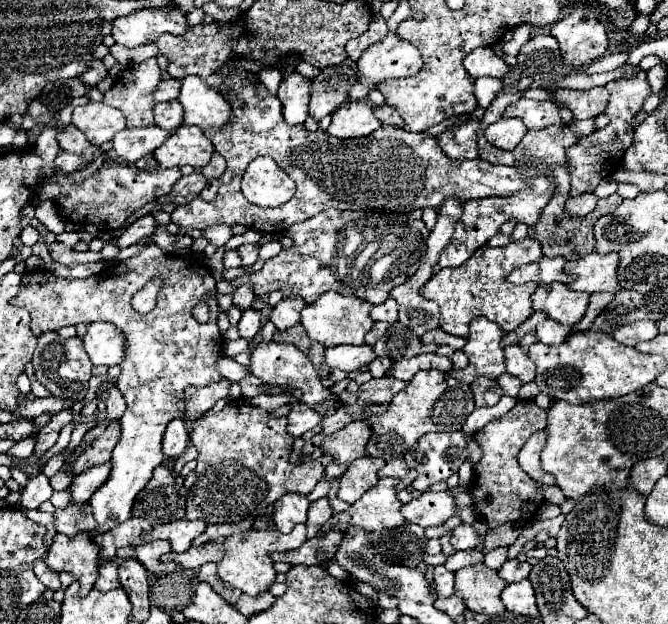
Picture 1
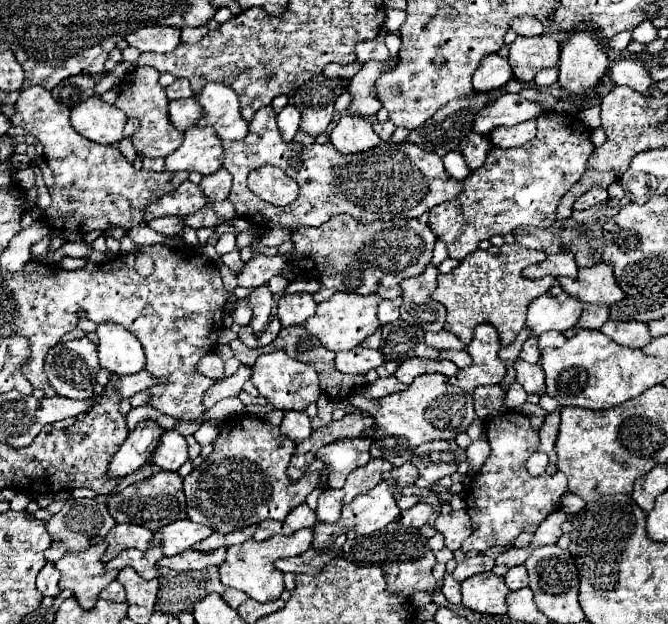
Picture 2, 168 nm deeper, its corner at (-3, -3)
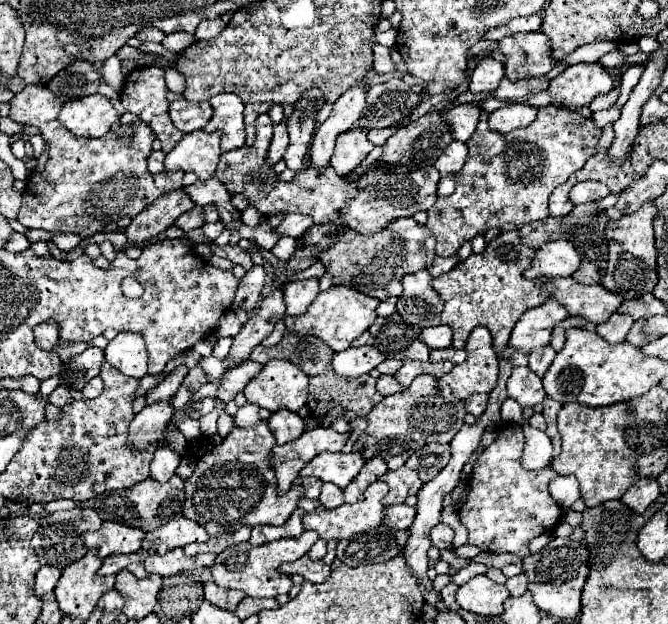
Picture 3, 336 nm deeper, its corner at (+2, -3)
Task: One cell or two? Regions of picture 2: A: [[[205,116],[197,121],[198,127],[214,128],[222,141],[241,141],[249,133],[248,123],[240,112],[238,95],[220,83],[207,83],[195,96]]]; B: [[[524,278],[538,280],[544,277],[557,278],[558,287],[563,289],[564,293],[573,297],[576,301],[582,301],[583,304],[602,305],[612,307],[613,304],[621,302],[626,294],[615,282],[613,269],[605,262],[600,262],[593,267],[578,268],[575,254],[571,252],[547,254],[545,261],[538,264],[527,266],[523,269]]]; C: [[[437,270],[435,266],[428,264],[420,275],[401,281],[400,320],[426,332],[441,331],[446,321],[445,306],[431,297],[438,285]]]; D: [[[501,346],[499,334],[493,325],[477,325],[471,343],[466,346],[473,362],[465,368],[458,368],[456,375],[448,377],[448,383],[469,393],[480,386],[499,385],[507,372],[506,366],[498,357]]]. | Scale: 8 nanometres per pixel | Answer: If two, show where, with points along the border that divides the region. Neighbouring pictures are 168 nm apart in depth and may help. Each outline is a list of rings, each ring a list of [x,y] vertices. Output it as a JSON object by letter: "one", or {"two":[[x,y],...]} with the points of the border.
{"A":"one","B":{"two":[[578,268],[575,277],[561,275],[557,278]]},"C":"one","D":"one"}

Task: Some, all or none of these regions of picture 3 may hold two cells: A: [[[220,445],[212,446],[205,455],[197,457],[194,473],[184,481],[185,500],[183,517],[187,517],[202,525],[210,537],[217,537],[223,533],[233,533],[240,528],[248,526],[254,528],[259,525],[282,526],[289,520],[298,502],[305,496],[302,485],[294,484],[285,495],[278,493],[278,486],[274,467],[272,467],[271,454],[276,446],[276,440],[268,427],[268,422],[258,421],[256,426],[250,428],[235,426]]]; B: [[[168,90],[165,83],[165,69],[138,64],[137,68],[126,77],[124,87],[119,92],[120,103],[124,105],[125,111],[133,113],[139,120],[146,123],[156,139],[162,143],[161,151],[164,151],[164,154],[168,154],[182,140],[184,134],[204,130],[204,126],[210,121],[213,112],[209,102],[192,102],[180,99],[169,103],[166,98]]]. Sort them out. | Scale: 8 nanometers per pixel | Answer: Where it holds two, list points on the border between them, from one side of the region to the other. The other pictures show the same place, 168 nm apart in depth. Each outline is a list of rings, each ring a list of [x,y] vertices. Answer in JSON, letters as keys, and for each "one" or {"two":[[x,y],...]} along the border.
{"A":"one","B":{"two":[[169,103],[168,114],[171,121],[184,133]]}}

